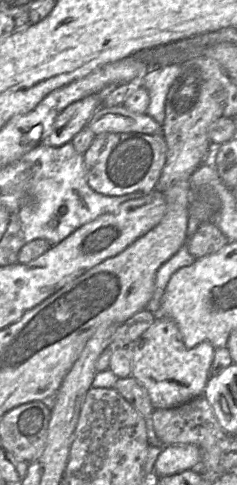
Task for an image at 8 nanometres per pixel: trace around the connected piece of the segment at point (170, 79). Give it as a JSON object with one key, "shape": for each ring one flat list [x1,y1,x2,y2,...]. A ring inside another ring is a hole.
{"shape":[[179,64,156,67,139,79,139,84,148,91,150,97,146,114,161,125,164,123,168,90,179,75,180,70]]}

